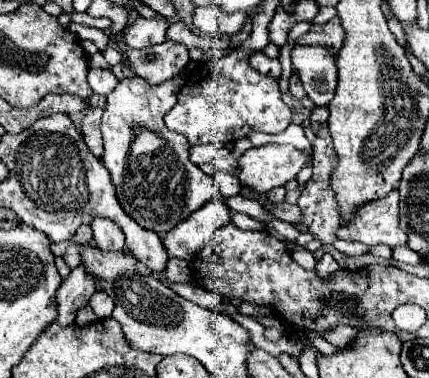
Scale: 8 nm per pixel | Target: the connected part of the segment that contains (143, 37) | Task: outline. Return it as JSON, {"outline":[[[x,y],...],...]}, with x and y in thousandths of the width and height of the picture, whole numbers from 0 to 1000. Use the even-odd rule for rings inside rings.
{"outline":[[[322,45],[317,61],[294,82],[294,114],[312,130],[340,130],[387,108],[392,61],[378,50],[336,50]]]}

